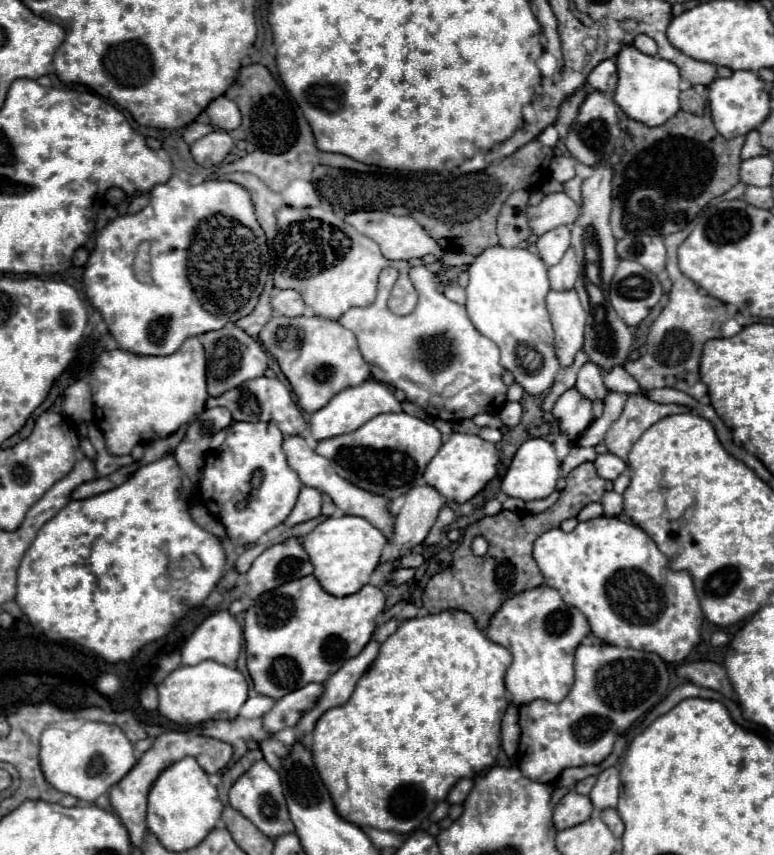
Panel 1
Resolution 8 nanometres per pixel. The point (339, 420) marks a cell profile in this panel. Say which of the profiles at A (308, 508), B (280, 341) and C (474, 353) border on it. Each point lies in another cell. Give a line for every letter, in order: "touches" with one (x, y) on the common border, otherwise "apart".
A: apart
B: touches (339, 392)
C: touches (383, 382)

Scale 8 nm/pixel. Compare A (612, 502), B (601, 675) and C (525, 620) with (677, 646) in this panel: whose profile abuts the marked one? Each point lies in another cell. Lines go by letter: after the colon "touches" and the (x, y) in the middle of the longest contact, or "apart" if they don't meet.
A: touches (610, 516)
B: touches (641, 650)
C: touches (567, 602)

